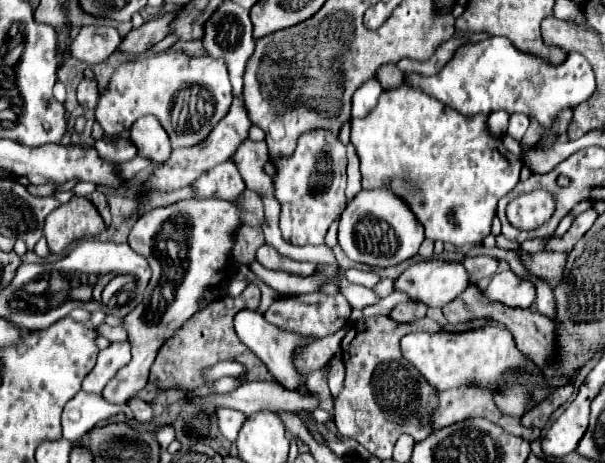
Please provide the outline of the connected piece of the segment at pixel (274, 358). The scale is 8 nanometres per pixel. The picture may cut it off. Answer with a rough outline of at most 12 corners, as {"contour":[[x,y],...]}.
{"contour":[[259,311],[235,315],[239,339],[273,377],[295,391],[301,383],[291,353],[317,337],[271,325]]}

